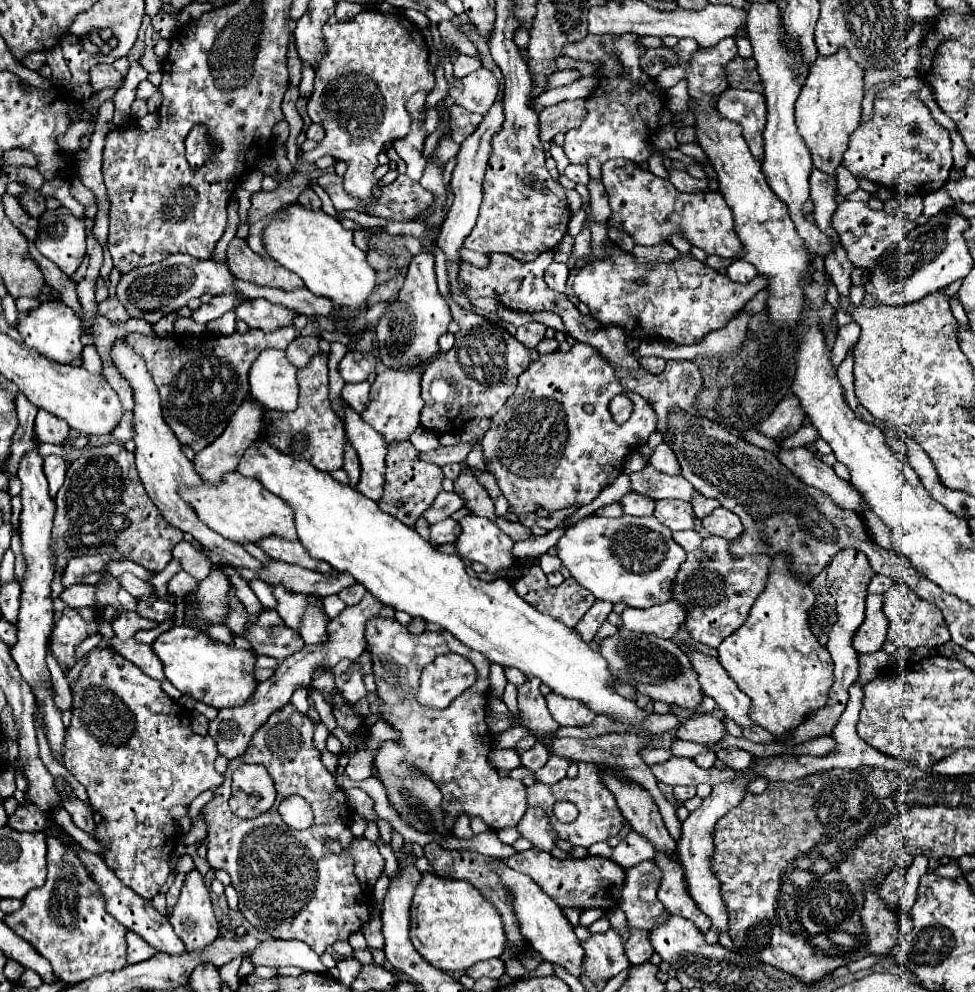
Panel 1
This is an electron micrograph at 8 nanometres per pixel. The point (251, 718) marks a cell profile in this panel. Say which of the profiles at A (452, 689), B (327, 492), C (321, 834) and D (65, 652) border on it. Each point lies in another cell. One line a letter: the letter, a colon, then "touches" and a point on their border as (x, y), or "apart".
A: apart
B: touches (380, 600)
C: touches (262, 726)
D: apart

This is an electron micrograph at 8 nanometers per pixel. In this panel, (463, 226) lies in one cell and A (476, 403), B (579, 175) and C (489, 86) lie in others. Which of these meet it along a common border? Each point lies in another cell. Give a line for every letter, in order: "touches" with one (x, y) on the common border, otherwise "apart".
A: touches (442, 251)
B: apart
C: touches (489, 107)

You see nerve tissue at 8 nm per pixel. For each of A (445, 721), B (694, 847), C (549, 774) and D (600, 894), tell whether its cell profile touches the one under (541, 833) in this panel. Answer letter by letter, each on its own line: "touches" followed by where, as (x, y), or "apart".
A: touches (522, 816)
B: apart
C: apart
D: touches (542, 850)

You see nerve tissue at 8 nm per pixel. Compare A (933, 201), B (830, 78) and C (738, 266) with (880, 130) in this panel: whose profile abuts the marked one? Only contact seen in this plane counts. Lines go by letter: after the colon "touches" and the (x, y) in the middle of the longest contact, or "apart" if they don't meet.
A: touches (932, 191)
B: touches (848, 144)
C: apart

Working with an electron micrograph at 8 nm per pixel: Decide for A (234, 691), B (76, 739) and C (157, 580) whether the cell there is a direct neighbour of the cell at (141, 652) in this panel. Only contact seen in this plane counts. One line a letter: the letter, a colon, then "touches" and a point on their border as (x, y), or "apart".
A: touches (158, 659)
B: touches (134, 664)
C: apart

